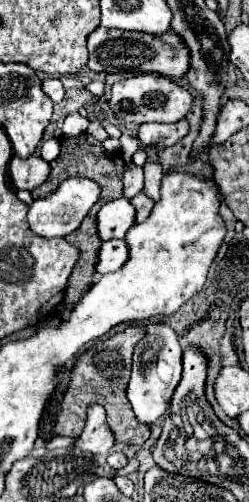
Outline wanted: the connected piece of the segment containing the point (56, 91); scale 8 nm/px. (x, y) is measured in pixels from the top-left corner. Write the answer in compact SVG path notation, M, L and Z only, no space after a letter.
M45 78L45 80L43 80L43 92L45 92L55 104L61 102L61 100L63 100L63 94L65 94L63 84L61 84L61 80L57 80L57 78Z

